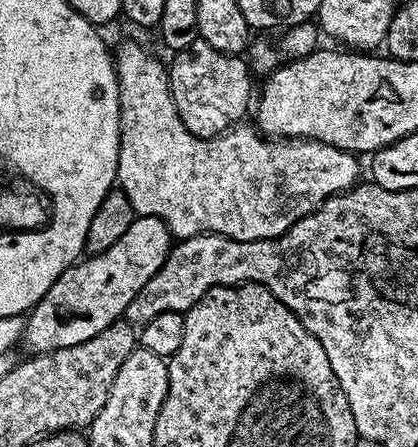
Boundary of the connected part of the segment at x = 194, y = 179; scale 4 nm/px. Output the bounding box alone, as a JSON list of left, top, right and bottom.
[115,42,361,242]

